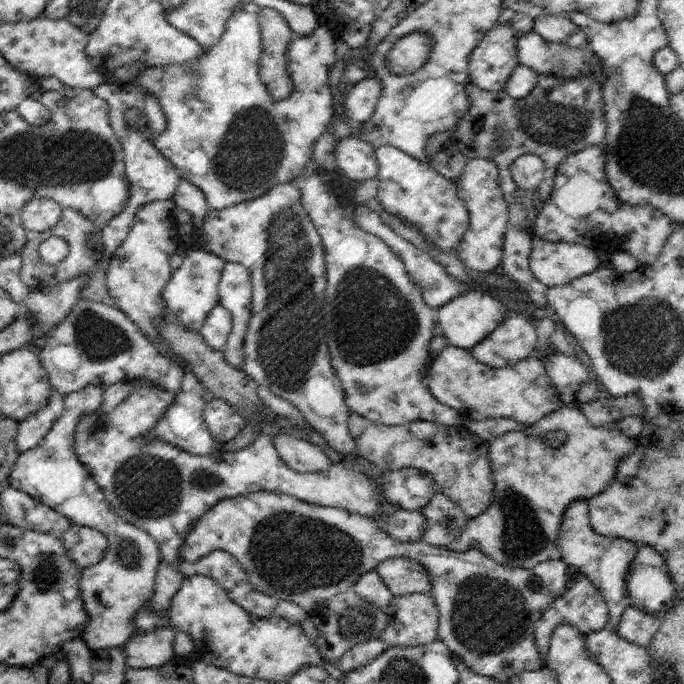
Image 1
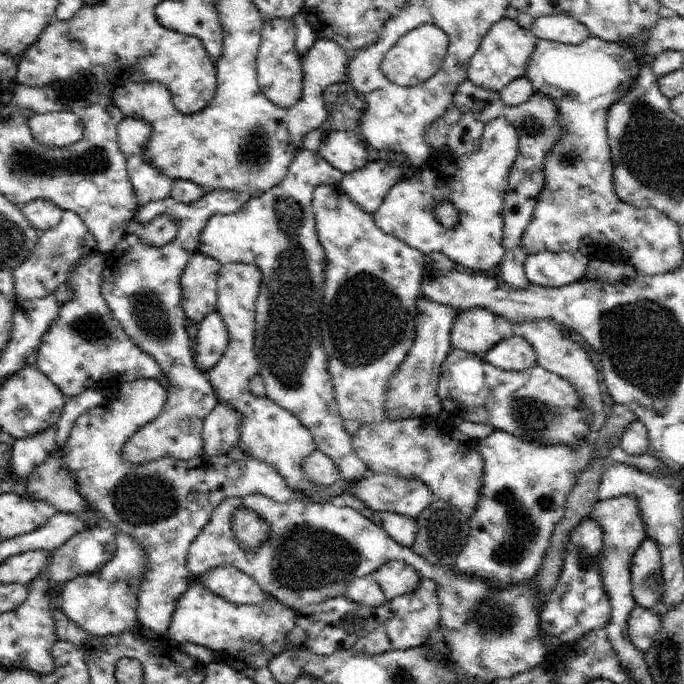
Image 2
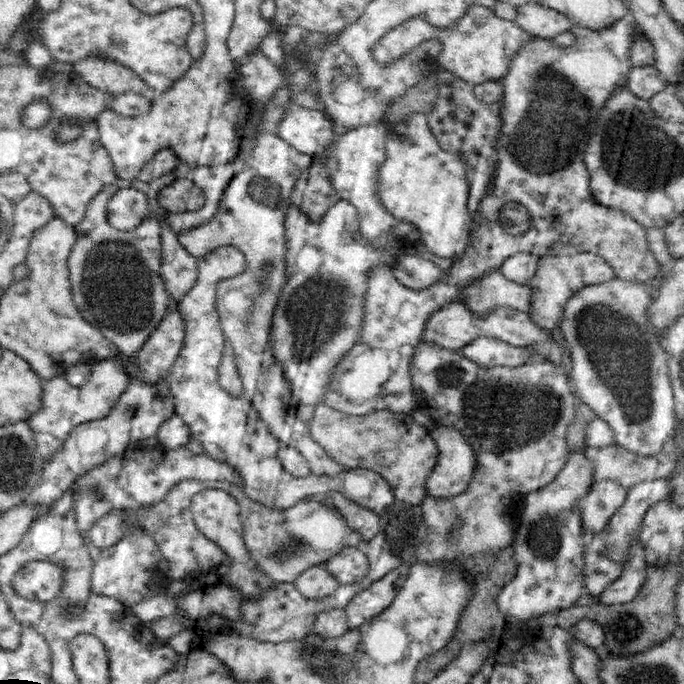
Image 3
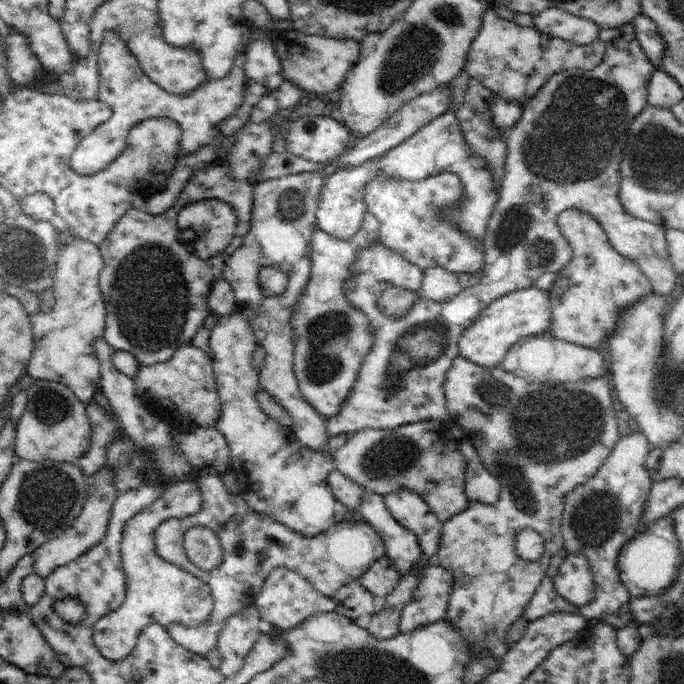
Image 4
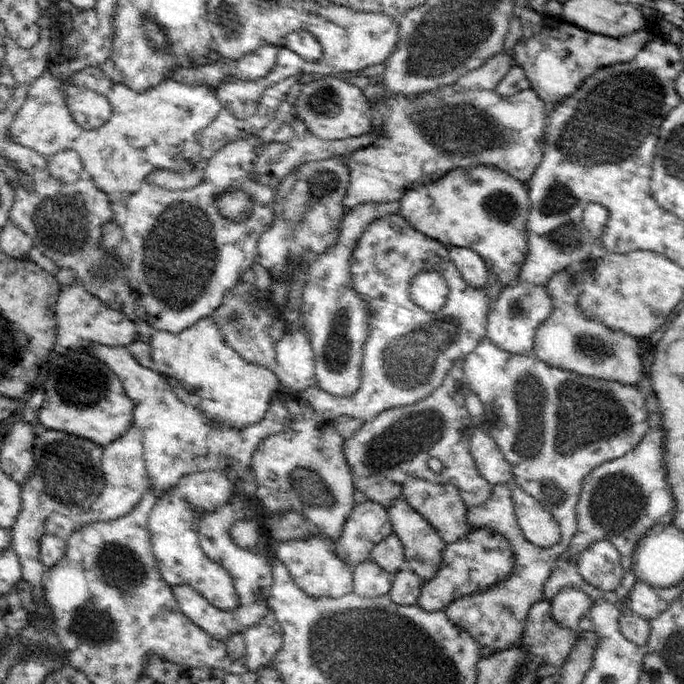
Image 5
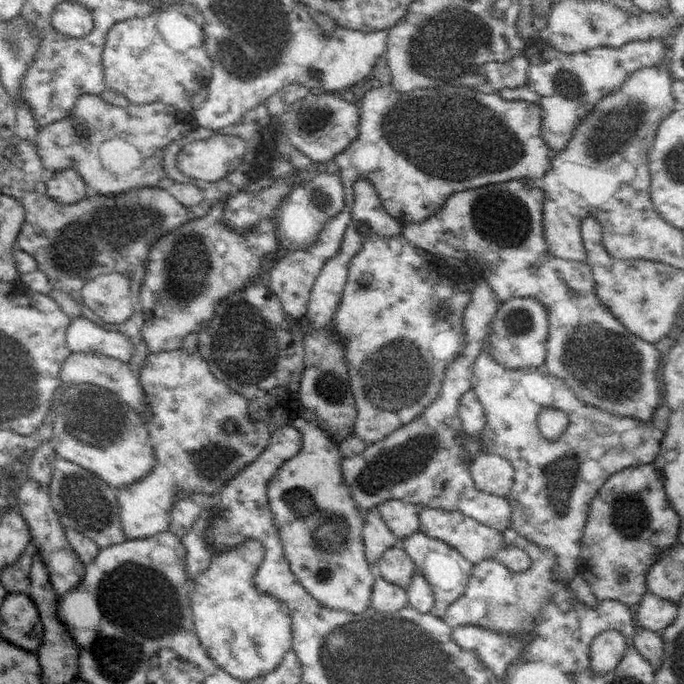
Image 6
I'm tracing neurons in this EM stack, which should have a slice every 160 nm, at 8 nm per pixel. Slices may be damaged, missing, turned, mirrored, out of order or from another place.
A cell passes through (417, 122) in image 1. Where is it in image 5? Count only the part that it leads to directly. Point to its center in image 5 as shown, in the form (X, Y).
(463, 24)

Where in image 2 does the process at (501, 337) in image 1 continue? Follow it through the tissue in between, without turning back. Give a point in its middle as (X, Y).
(515, 354)

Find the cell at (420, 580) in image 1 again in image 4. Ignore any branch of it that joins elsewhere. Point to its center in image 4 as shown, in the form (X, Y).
(382, 578)

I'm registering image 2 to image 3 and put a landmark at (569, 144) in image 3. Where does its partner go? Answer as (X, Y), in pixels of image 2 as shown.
(596, 151)

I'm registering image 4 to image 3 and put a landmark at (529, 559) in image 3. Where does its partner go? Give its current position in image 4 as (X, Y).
(569, 567)

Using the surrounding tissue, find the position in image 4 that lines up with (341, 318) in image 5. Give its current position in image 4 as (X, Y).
(315, 343)

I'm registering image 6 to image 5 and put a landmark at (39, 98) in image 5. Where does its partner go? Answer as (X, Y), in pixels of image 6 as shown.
(36, 123)

